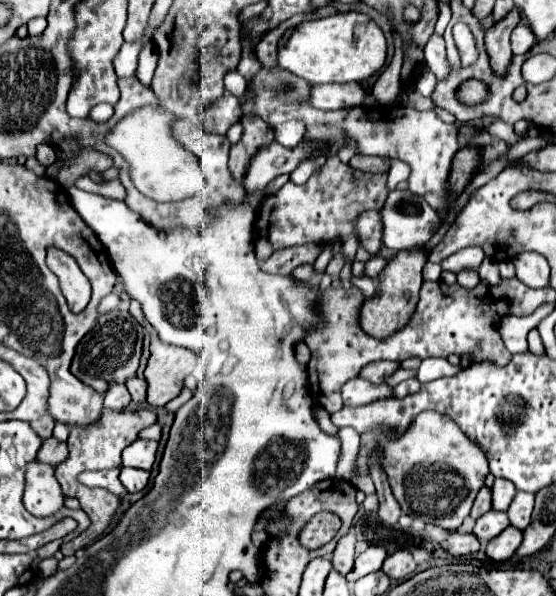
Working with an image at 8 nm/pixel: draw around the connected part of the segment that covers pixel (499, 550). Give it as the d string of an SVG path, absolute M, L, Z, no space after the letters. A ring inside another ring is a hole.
M510 525L500 535L496 535L494 539L488 541L486 553L494 561L506 561L516 553L520 543L522 543L522 531Z

